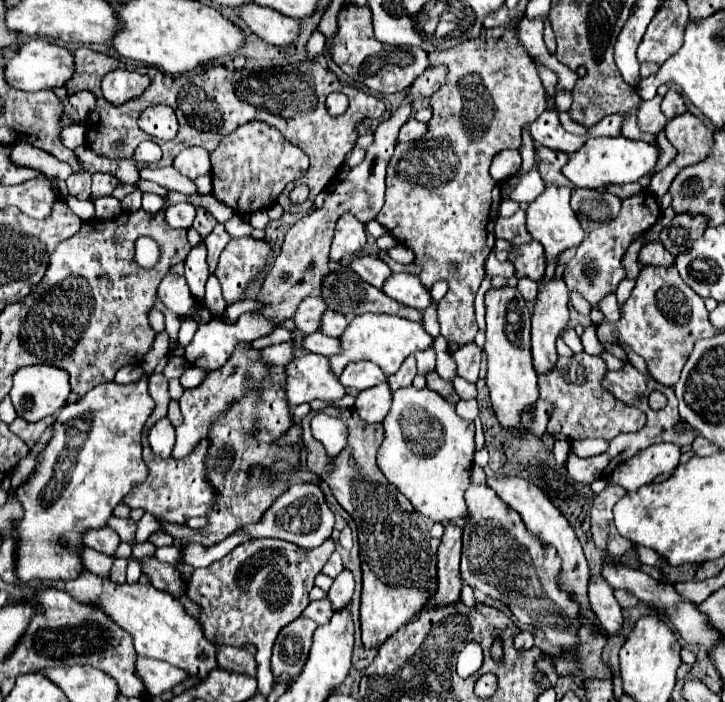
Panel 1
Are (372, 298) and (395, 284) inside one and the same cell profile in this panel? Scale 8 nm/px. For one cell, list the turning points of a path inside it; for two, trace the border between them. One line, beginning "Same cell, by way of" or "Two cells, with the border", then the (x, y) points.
Two cells, with the border (381, 289), (388, 297), (390, 297), (390, 299), (394, 299), (394, 301), (399, 301), (402, 305), (405, 306)

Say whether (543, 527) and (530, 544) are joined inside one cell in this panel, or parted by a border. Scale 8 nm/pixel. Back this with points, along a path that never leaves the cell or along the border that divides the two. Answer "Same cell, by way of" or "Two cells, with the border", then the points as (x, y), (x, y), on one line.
Two cells, with the border (519, 514), (522, 516), (522, 521), (524, 521), (526, 527), (534, 535), (537, 535), (542, 540), (542, 543), (553, 545), (557, 549), (558, 554)

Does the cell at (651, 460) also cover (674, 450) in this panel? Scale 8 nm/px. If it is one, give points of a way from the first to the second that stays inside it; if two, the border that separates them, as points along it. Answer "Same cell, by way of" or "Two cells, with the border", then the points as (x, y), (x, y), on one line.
Same cell, by way of (654, 461), (661, 452)

